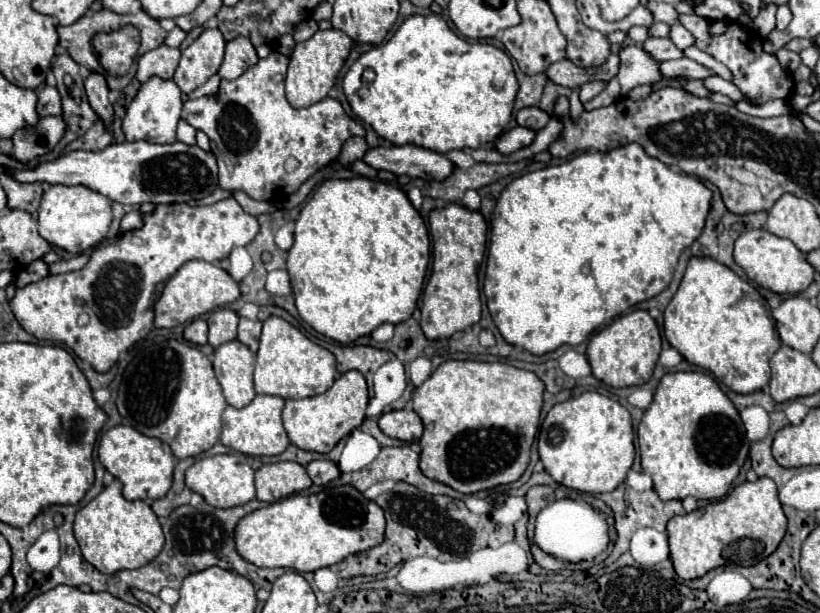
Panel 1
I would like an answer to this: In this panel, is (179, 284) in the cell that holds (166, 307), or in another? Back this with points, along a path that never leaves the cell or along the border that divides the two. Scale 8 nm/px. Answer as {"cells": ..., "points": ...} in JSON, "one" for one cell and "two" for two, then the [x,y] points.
{"cells":"one","points":[[165,307]]}

